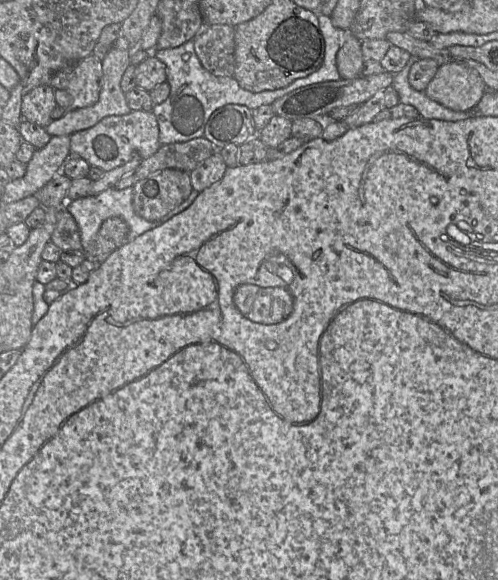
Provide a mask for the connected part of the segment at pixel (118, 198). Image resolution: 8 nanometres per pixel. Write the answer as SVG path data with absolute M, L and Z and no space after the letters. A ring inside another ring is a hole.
M128 187L121 190L108 189L95 196L85 196L78 198L74 201L67 201L65 203L65 208L72 214L78 224L82 242L82 250L84 253L86 253L88 245L92 244L93 241L96 239L99 229L106 219L112 217L120 217L128 224L129 233L128 237L126 238L127 243L134 240L136 237L142 235L143 233L162 225L163 223L171 219L173 216L187 209L194 202L199 193L200 192L193 189L191 194L185 201L183 201L179 206L174 208L167 215L156 221L145 220L135 213L132 205L133 187Z

